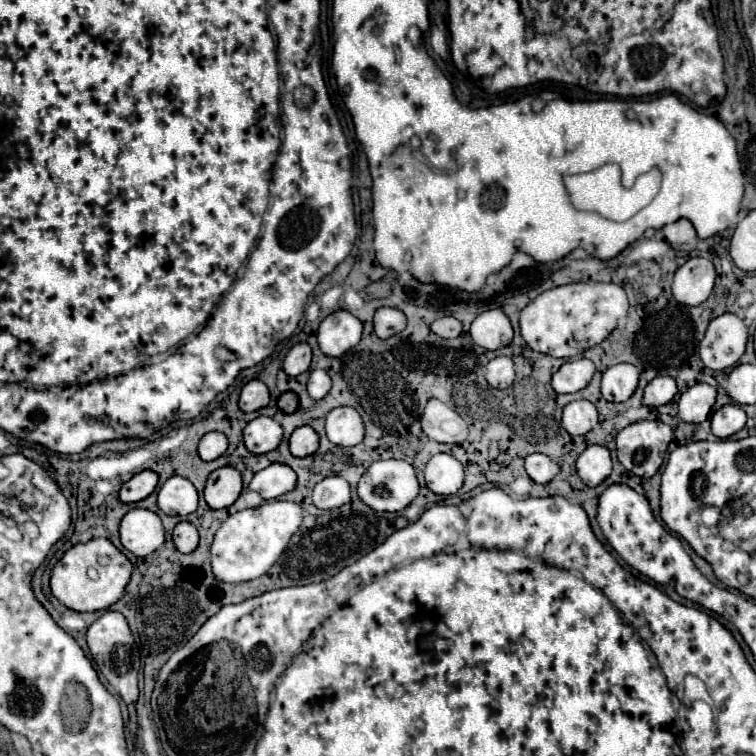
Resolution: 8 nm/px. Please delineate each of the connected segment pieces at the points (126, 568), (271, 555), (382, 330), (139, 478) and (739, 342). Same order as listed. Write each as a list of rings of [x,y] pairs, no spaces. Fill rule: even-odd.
[[[91,539],[87,543],[77,543],[69,551],[65,551],[65,555],[55,563],[51,571],[49,585],[55,599],[65,607],[73,611],[101,611],[121,599],[129,583],[131,569],[131,561],[119,549],[115,549],[109,539]],[[89,567],[95,567],[99,571],[97,581],[87,577]]]
[[[265,501],[261,507],[229,515],[217,529],[211,545],[211,567],[215,579],[223,583],[241,583],[267,573],[299,529],[301,519],[303,509],[291,501]]]
[[[381,307],[375,311],[373,329],[379,335],[379,339],[389,339],[395,333],[403,331],[403,327],[405,327],[405,315],[399,309]]]
[[[141,471],[141,473],[133,475],[127,483],[123,483],[123,487],[119,491],[119,499],[123,503],[137,503],[137,501],[149,497],[155,487],[157,487],[157,473]]]
[[[723,313],[721,317],[715,317],[699,345],[701,361],[713,371],[735,365],[745,353],[747,337],[747,327],[737,315]]]

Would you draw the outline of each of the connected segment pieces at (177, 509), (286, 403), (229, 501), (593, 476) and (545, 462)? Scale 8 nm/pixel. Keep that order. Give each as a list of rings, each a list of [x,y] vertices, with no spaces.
[[[173,475],[159,487],[157,505],[165,515],[187,517],[197,509],[197,491],[189,479]]]
[[[289,391],[287,393],[281,393],[281,397],[277,401],[277,407],[283,413],[293,413],[299,407],[299,399],[297,399],[295,393],[289,393]]]
[[[221,467],[215,469],[205,485],[205,501],[211,509],[225,509],[235,503],[235,499],[241,493],[241,475],[233,467]]]
[[[589,445],[577,459],[577,473],[585,485],[597,487],[611,475],[611,455],[607,447]]]
[[[533,453],[525,459],[525,469],[527,475],[535,481],[535,483],[549,483],[551,479],[557,477],[557,473],[561,471],[561,467],[547,455],[543,453]]]

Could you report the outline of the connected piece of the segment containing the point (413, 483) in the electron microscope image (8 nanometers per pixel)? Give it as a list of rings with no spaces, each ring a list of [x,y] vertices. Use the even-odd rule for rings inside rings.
[[[407,461],[373,463],[357,485],[359,499],[375,511],[401,511],[419,493],[413,465]]]

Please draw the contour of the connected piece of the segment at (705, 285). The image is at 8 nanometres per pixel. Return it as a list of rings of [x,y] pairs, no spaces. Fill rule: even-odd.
[[[693,257],[677,269],[671,293],[683,305],[701,305],[709,299],[715,283],[715,267],[709,259]]]

